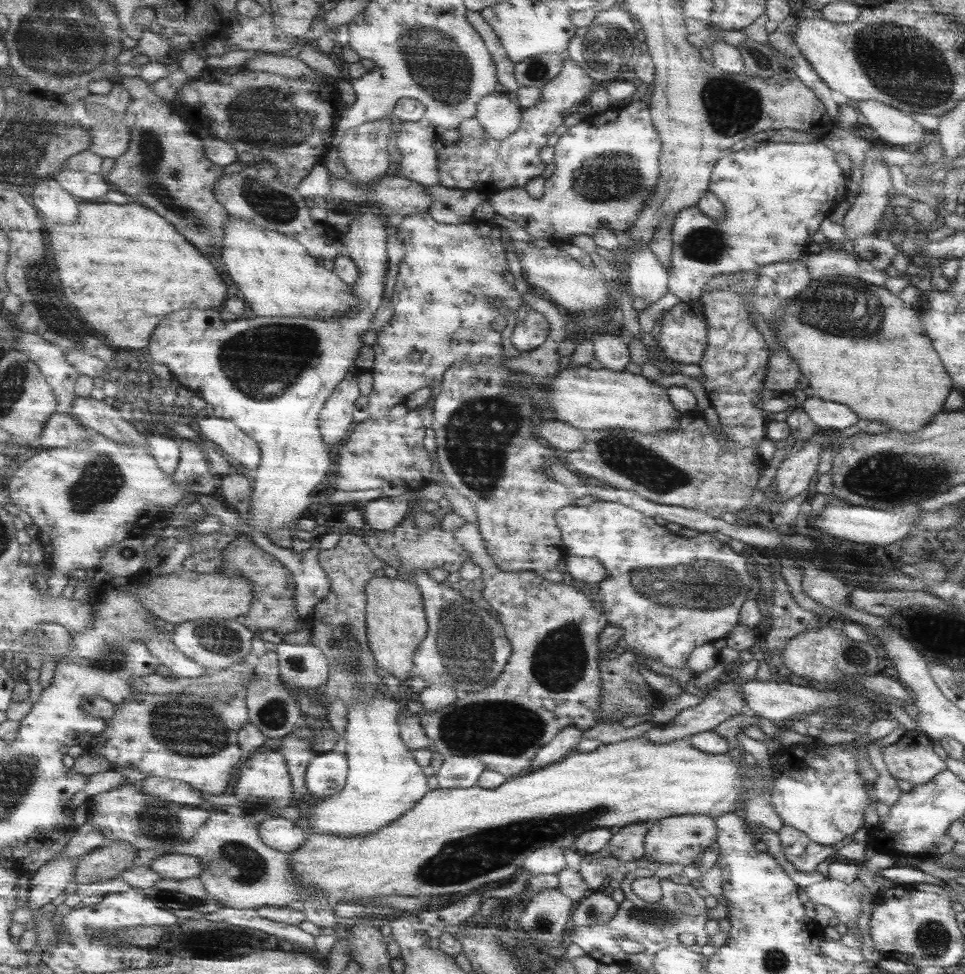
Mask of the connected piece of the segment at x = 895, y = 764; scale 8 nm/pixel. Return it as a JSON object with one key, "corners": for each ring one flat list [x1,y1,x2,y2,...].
{"corners":[[907,732,895,744,881,748,883,762,895,780,923,786,935,776,947,774,947,764,933,752,933,740,921,732]]}

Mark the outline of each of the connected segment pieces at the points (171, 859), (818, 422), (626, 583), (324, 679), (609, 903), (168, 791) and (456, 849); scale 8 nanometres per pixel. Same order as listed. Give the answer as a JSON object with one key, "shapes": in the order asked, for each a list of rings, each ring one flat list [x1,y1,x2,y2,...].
{"shapes":[[[163,854,157,860,151,862,151,868,163,878,163,880,189,880,189,878,199,878,203,874,203,866,199,858,187,856,187,854]],[[807,396,807,400,801,404,803,412,809,416,809,420,819,428,819,430,843,430,849,426,855,426,859,416,837,402,825,402,821,398]],[[595,500,591,506,567,506,559,510,557,522,559,530,563,532,567,556,597,558,607,568,607,578,601,582,599,590,599,604,603,604,611,626,621,626,625,630,623,638,627,640,627,646,635,648,637,652,653,656,673,670,685,668,691,654,699,646,725,638,741,624,741,610,743,602,747,602,751,584,745,558,735,554,729,544,715,540,711,534,703,534,699,538,681,538,631,506,599,500]],[[279,644,281,678,289,686,321,692,331,676,327,654,315,644]],[[603,890,591,892,583,902,579,902,575,906,575,912,573,912,575,932,579,928,609,924,615,918,615,914,619,912,619,908,621,908,621,904,617,900,613,900,611,896,607,896,607,892,603,892]],[[147,778,141,784,141,792,145,792,151,798,163,800,163,802,175,802,187,808,195,808,201,804,201,792,195,790,191,784,185,784,181,780,171,780,171,778]],[[641,736,641,738,631,738,631,740,623,740,617,744,599,744,599,748,591,754,581,754,581,752,573,752,569,758,565,758,559,764,541,768,537,772,529,772,529,774,521,774,521,778,513,778,509,782,505,782,503,786,499,786,497,790,487,790,481,786,473,786,473,788,459,788,459,790,445,790,445,788,437,788,433,792,429,792,417,806,415,810,411,810,411,814,405,814,403,818,399,818,399,822,391,824,385,830,379,830,377,834,369,834,363,838,351,838,351,840,341,840,341,838,333,838,333,836,323,836,323,834,309,834,309,842,303,844,297,852,291,852,291,870,293,874,297,874,297,878,301,880,301,890,303,890,303,902,307,902,307,898,313,898,315,894,323,894,331,900,333,906,339,904,361,904,363,900,373,900,373,898,381,898,381,896,431,896,437,898,441,894,471,894,471,892,479,892,491,886,501,886,507,884,511,880,515,880,517,872,521,872,521,866,525,864,525,860,535,854,535,850,543,848,543,846,551,846,551,844,559,844,559,846,573,846,577,842,579,836,583,836,589,830,597,830,597,828,625,828,625,826,633,826,633,824,649,824,649,822,663,822,665,818,677,818,677,816,709,816,709,818,719,818,721,814,729,814,733,812,733,806,737,802,741,802,741,794,743,794,743,768,739,766,743,758,729,758,725,754,707,754,703,750,697,750,691,740,677,740,671,744,655,744,649,738]]]}

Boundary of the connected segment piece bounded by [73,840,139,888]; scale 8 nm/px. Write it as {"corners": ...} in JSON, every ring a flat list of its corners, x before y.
{"corners":[[125,840,97,848,93,854,79,862,79,872,73,882,73,888,75,884,91,884,105,882,109,878,119,878,125,870,133,868,137,854,139,848]]}

